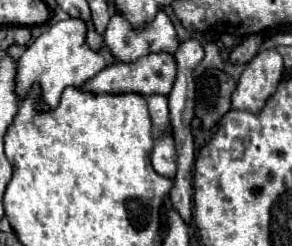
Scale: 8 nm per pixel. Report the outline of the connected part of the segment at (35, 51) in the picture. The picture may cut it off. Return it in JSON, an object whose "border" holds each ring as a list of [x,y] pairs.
{"border":[[[66,19],[54,23],[46,33],[42,33],[18,59],[18,73],[16,73],[16,93],[22,99],[34,83],[42,87],[44,105],[40,109],[54,109],[60,101],[60,95],[66,87],[82,87],[88,79],[92,79],[98,71],[112,65],[116,57],[108,47],[100,47],[92,51],[86,41],[86,23],[82,19]]]}

